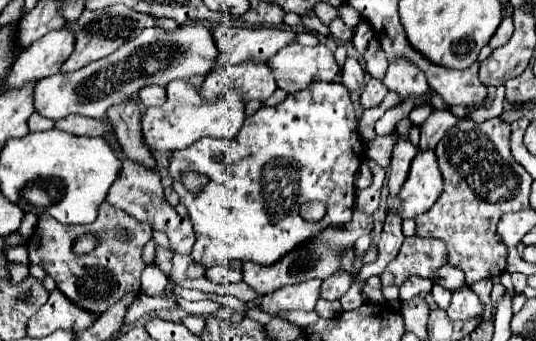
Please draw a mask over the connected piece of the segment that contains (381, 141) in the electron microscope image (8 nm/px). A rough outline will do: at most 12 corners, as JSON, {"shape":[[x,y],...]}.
{"shape":[[397,129],[367,143],[367,157],[387,169]]}

